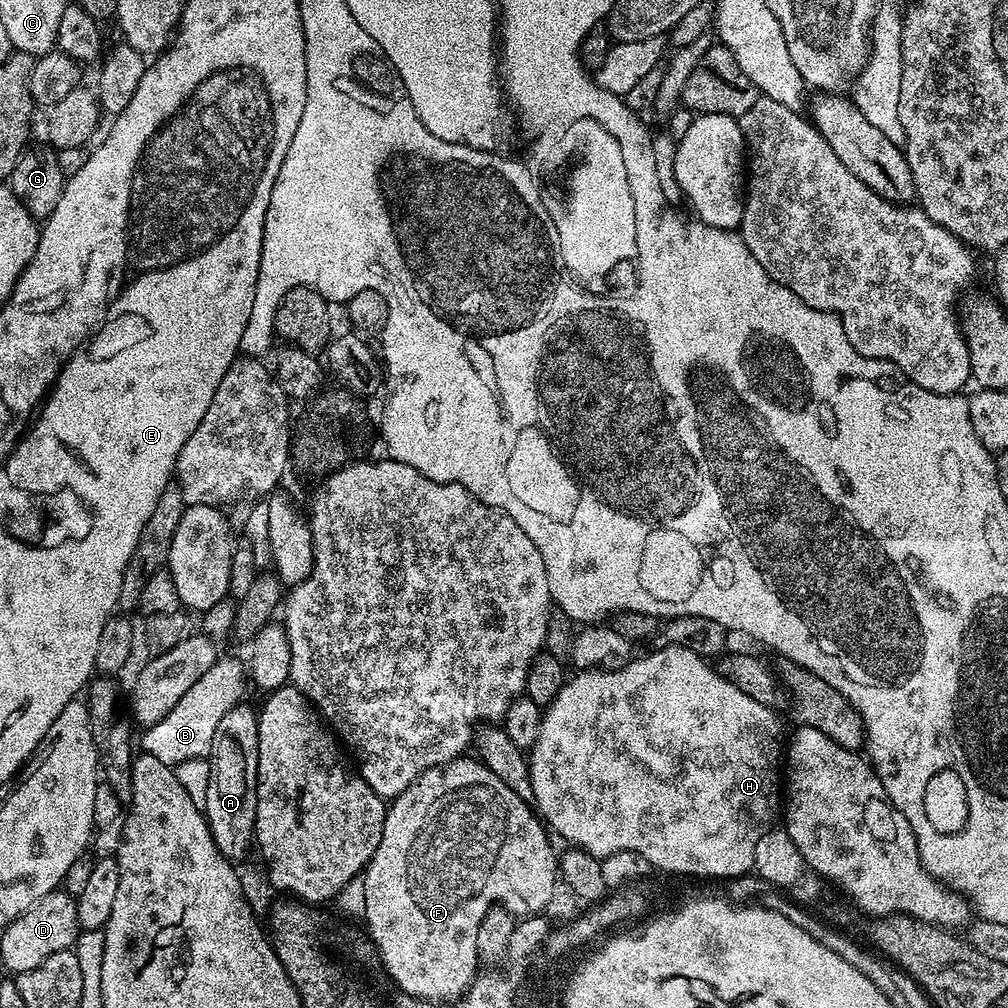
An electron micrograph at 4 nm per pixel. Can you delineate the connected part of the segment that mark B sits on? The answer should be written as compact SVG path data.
M217 658L210 670L179 699L178 704L157 724L145 727L139 733L138 744L145 753L158 762L170 765L181 764L187 760L203 760L211 750L211 739L218 722L232 707L241 703L246 685L246 668L236 660Z

